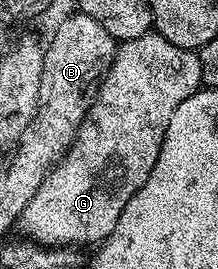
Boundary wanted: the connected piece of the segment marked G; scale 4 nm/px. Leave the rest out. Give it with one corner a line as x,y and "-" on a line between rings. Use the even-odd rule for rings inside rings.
155,33
123,40
117,46
110,69
100,81
98,94
82,121
76,140
48,174
46,181
38,185
38,193
30,197
30,205
22,209
18,220
18,231
24,234
21,236
39,243
41,247
79,248
80,243
99,244
114,225
118,225
118,217
122,217
122,209
126,209
130,197
146,185
146,177
150,177
150,169
154,169
154,161
158,161
158,153
166,137
166,125
170,125
174,109
178,109
186,97
201,87
200,57
196,51
170,45
166,37

